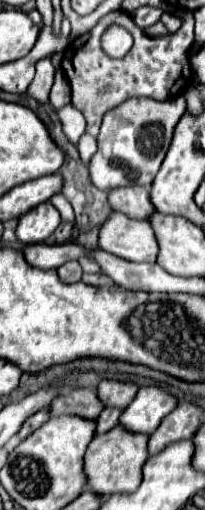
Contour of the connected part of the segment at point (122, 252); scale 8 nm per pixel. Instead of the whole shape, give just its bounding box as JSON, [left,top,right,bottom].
[98,212,158,262]

